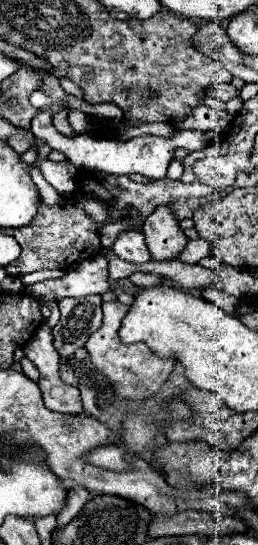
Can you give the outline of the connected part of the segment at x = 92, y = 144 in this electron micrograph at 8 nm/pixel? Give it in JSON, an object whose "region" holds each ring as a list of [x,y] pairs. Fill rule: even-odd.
{"region":[[[38,112],[32,118],[30,124],[32,132],[36,138],[46,140],[46,144],[54,150],[60,150],[78,170],[88,170],[88,172],[102,172],[102,174],[132,174],[138,172],[146,178],[154,180],[162,179],[166,176],[168,164],[171,162],[176,152],[176,148],[184,148],[188,152],[192,150],[202,150],[208,144],[213,144],[219,137],[219,133],[208,130],[206,132],[197,130],[176,130],[172,136],[166,138],[156,138],[156,136],[140,136],[140,138],[132,138],[128,142],[118,140],[118,138],[94,138],[90,134],[78,134],[74,138],[66,138],[60,132],[56,132],[56,128],[52,126],[52,114],[50,112]]]}

